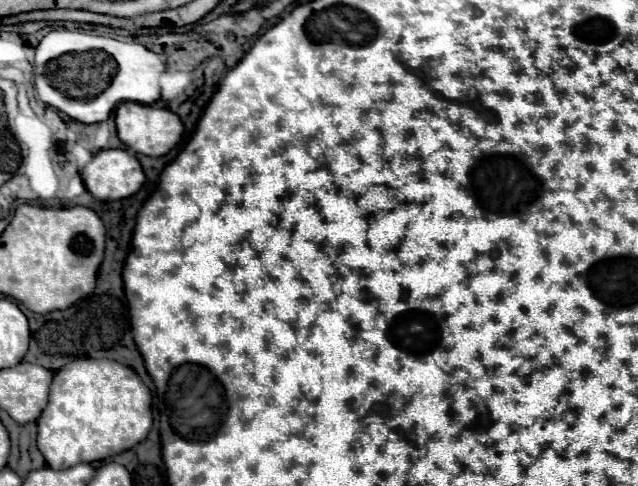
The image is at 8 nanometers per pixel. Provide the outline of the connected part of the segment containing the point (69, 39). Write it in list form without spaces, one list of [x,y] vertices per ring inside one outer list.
[[[52,30],[36,46],[34,86],[42,102],[82,124],[104,122],[120,102],[154,104],[160,100],[158,78],[166,60],[136,42],[86,34],[84,30]]]

